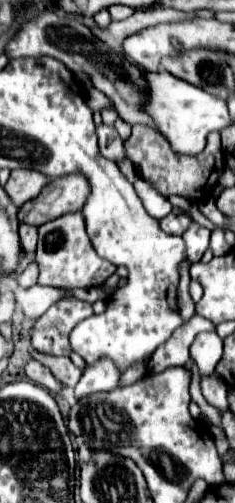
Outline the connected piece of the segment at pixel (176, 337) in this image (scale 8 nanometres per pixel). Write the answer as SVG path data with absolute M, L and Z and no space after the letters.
M195 314L191 320L179 326L179 330L175 330L173 336L163 346L159 346L153 352L149 360L149 372L155 374L169 366L185 366L189 362L189 346L193 344L195 336L199 332L211 332L211 330L215 330L213 322Z

